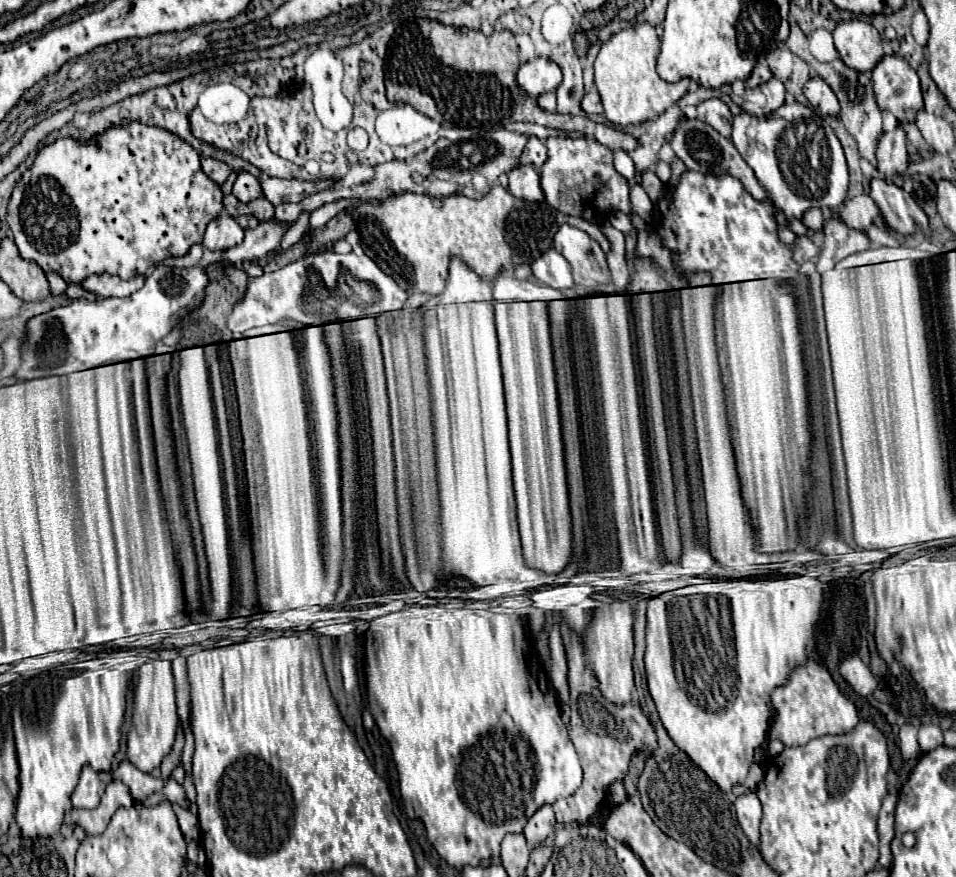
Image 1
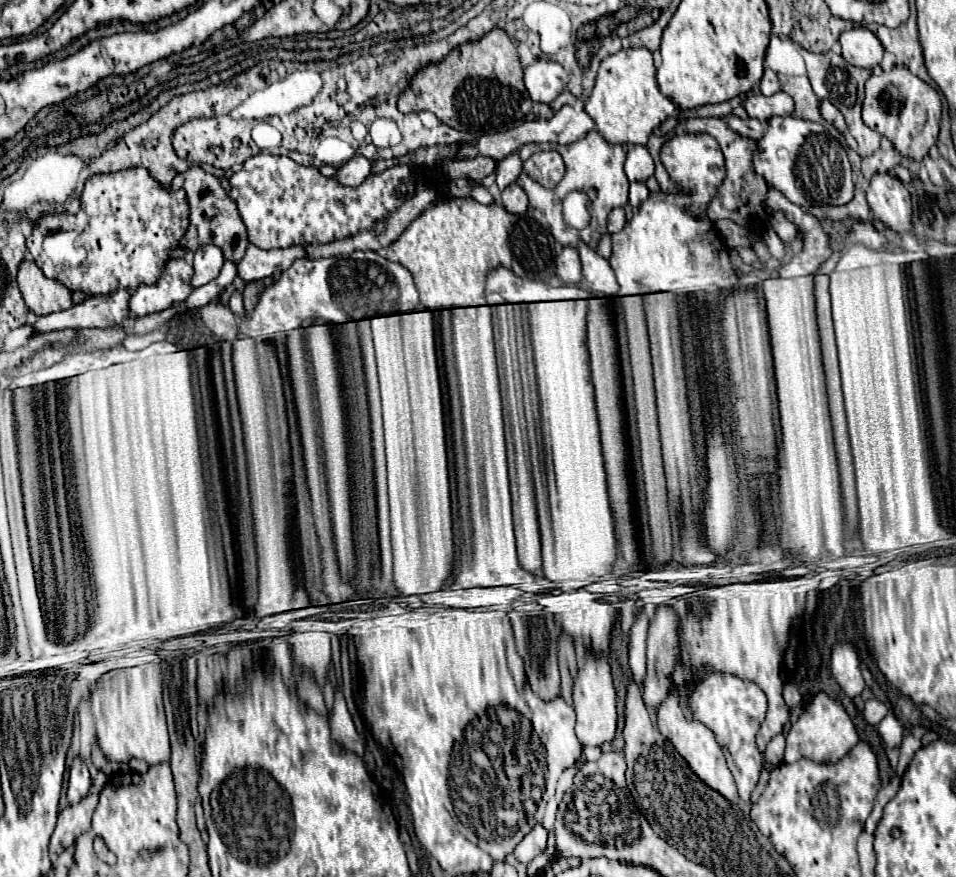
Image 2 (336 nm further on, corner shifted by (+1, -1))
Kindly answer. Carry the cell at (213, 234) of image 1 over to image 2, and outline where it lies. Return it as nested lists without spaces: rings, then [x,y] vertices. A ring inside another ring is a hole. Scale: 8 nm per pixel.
[[[211,244],[199,246],[199,250],[195,252],[195,264],[193,264],[195,274],[191,278],[191,284],[195,288],[199,288],[199,286],[211,282],[213,278],[217,278],[223,262],[225,262],[225,258],[223,258],[223,252],[219,250],[219,246],[211,246]]]

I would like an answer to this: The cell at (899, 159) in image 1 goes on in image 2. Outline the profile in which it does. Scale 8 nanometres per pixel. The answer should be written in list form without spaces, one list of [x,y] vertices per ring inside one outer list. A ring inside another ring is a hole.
[[[875,174],[867,190],[867,202],[877,220],[903,234],[911,230],[911,196],[897,176]]]

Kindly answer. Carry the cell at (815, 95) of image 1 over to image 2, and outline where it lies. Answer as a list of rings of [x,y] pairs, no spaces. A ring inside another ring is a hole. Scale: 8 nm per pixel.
[[[821,100],[821,104],[819,104],[819,110],[821,110],[821,114],[823,114],[823,118],[829,122],[829,124],[833,124],[841,134],[845,134],[847,132],[847,126],[845,126],[845,120],[843,120],[843,114],[831,104],[831,102],[827,102],[827,100]]]

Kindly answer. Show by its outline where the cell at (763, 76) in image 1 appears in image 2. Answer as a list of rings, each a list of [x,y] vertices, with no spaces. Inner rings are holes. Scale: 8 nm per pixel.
[[[765,70],[759,86],[761,86],[761,92],[765,96],[771,96],[771,94],[775,94],[775,92],[781,90],[781,82],[779,82],[779,78],[777,78],[777,74],[773,70]]]

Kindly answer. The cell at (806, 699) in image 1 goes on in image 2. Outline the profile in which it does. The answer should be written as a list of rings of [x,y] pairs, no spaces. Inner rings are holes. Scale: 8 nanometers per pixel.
[[[819,692],[811,704],[801,712],[799,720],[791,726],[787,734],[785,762],[795,762],[799,758],[809,758],[813,762],[839,762],[855,744],[859,742],[857,730],[845,712],[845,708],[829,698],[825,692]]]

